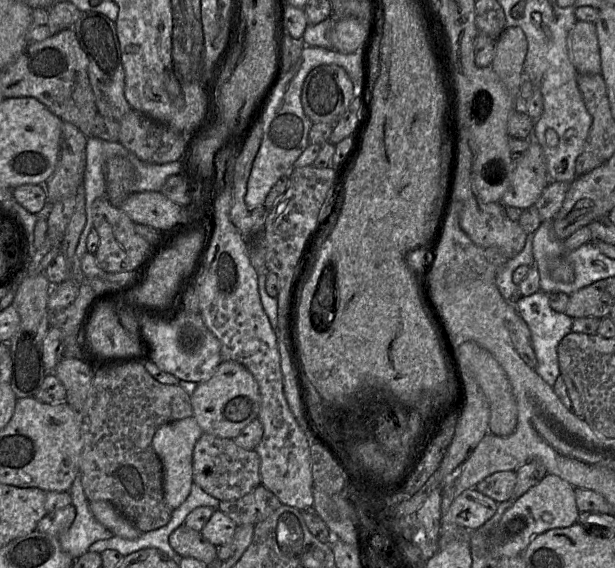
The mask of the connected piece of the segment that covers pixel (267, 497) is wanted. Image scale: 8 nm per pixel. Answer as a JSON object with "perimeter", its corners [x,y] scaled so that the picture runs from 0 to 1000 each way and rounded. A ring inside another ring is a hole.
{"perimeter":[[[428,854],[382,880],[358,882],[354,896],[389,926],[416,924],[457,891],[455,880]]]}

